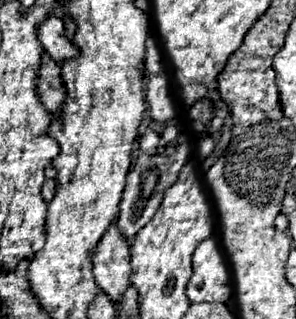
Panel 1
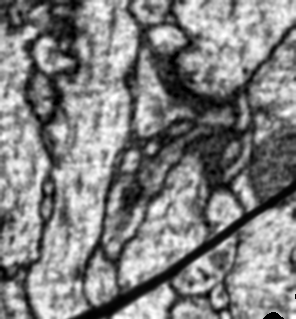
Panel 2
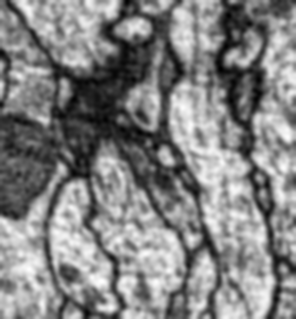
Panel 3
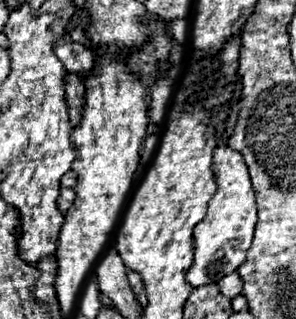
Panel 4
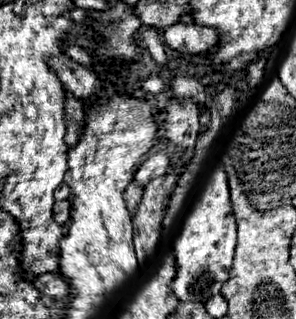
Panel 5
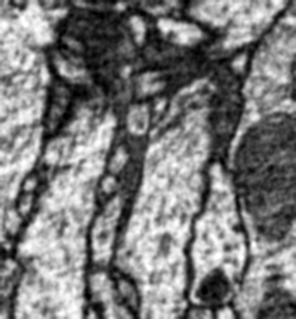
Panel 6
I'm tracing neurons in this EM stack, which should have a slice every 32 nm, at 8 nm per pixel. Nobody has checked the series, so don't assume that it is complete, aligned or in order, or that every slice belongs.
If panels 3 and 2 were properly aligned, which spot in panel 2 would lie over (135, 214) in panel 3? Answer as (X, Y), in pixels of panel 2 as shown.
(165, 218)

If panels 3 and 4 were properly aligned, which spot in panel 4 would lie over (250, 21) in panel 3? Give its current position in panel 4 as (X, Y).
(62, 23)

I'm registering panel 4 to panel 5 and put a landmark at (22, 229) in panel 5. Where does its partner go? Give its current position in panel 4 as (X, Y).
(24, 216)

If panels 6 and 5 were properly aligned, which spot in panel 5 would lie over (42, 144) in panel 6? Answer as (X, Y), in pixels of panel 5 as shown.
(65, 159)

